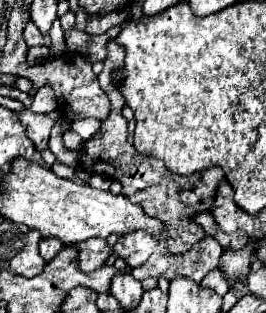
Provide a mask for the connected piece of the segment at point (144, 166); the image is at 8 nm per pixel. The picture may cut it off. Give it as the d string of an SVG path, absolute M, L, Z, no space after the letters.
M116 40L108 44L108 58L104 62L102 74L98 76L98 82L100 82L102 90L106 92L106 96L110 98L112 106L110 106L110 114L102 122L100 130L90 140L84 142L80 158L78 158L78 168L118 180L124 186L122 194L130 202L142 206L142 210L148 216L158 218L164 224L164 230L158 236L152 236L143 231L130 232L122 235L113 248L108 246L108 242L104 238L92 238L92 240L76 244L78 246L78 268L86 274L96 268L102 268L110 254L124 258L126 264L130 268L134 268L134 266L144 264L154 253L184 254L184 252L188 252L196 242L200 242L206 236L206 232L194 222L194 214L202 212L202 210L210 210L210 206L214 202L214 190L218 188L218 182L224 178L224 172L218 166L206 168L202 172L194 172L190 176L178 176L178 174L172 174L160 160L146 158L144 154L136 152L136 148L128 142L128 120L120 114L124 108L124 96L122 96L120 88L110 82L112 72L122 68L124 57L125 50L116 44Z

